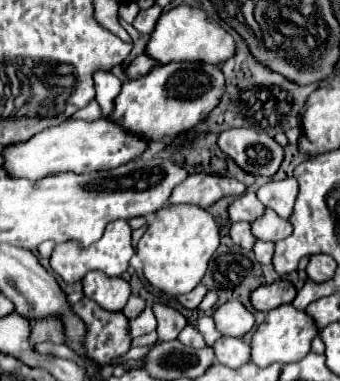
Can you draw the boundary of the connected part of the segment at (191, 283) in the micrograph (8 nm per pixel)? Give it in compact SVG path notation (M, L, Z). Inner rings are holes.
M165 206L155 212L147 232L137 242L137 256L143 264L145 280L163 294L181 296L191 292L205 276L207 262L219 246L219 226L215 218L197 206Z

